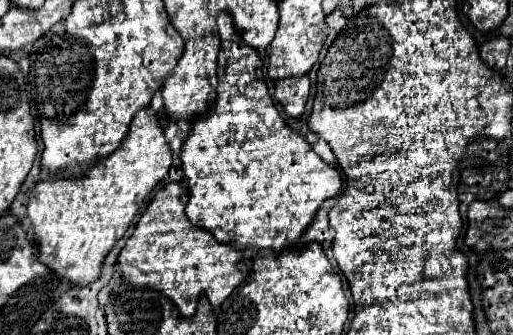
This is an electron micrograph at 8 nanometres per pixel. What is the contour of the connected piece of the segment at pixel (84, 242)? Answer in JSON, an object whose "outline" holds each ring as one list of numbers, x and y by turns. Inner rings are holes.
{"outline":[[144,107,134,115,122,147,96,163,78,179,46,175,36,183,28,201,28,217,40,251,40,261,72,285,90,285,98,279,102,261,128,231,146,195,168,175,172,151,164,139,158,113]]}

